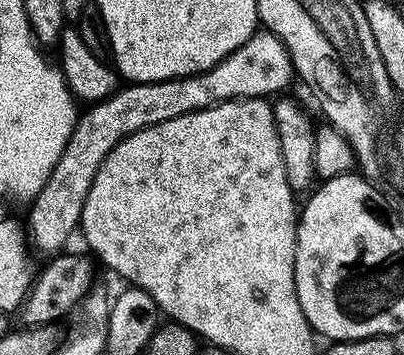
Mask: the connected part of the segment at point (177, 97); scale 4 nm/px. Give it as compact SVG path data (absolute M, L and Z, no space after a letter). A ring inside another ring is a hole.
M260 29L249 38L244 45L234 50L222 62L218 62L212 69L201 71L200 74L178 76L175 79L165 79L163 82L144 82L127 84L126 88L119 88L107 98L93 102L87 106L78 117L73 133L65 145L60 161L56 163L44 189L32 200L29 206L28 225L26 235L34 246L47 255L61 252L70 235L79 228L83 213L84 201L90 192L91 186L97 180L102 169L104 159L109 158L113 149L120 140L125 139L133 132L142 131L146 127L162 124L173 117L184 116L189 112L218 106L230 99L267 98L270 94L286 88L295 78L294 67L291 65L290 55L286 47L270 31Z

